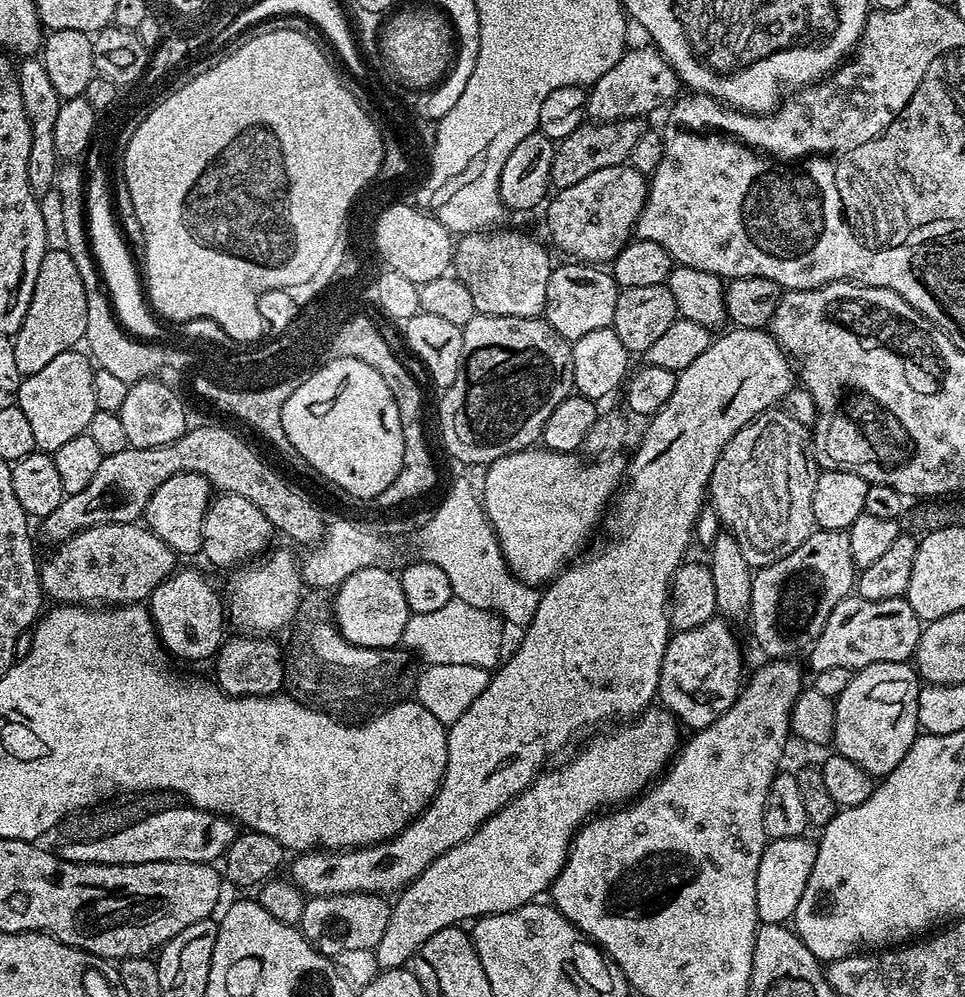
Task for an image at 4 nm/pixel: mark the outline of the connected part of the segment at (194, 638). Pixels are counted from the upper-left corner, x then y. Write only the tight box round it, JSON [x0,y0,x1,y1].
[150,568,226,660]

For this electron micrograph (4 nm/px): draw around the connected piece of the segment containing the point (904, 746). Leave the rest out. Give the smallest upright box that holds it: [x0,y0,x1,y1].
[834,662,922,778]

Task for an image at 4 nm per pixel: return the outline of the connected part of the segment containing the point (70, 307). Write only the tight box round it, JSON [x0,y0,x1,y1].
[13,247,87,377]

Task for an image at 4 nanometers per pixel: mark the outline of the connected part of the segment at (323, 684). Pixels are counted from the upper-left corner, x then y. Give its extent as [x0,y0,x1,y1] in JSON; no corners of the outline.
[282,588,418,718]

